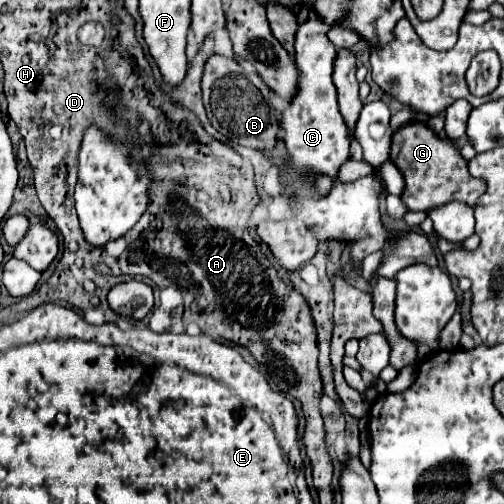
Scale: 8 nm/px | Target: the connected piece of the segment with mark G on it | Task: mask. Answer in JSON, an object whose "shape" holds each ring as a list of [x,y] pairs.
{"shape":[[[406,123],[392,135],[390,161],[402,171],[406,183],[402,201],[408,211],[430,211],[448,201],[472,203],[486,191],[484,181],[474,179],[468,173],[468,163],[460,157],[452,141],[440,139],[428,125],[422,123]]]}

